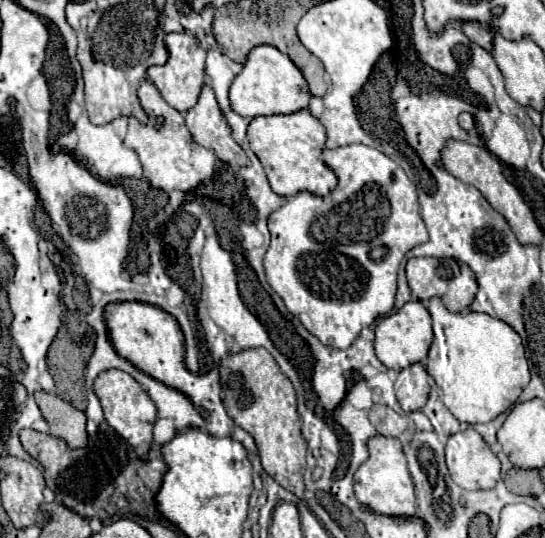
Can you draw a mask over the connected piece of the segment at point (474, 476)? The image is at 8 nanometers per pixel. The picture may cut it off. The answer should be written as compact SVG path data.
M466 429L448 439L446 465L462 489L492 489L500 479L498 457L474 429Z

